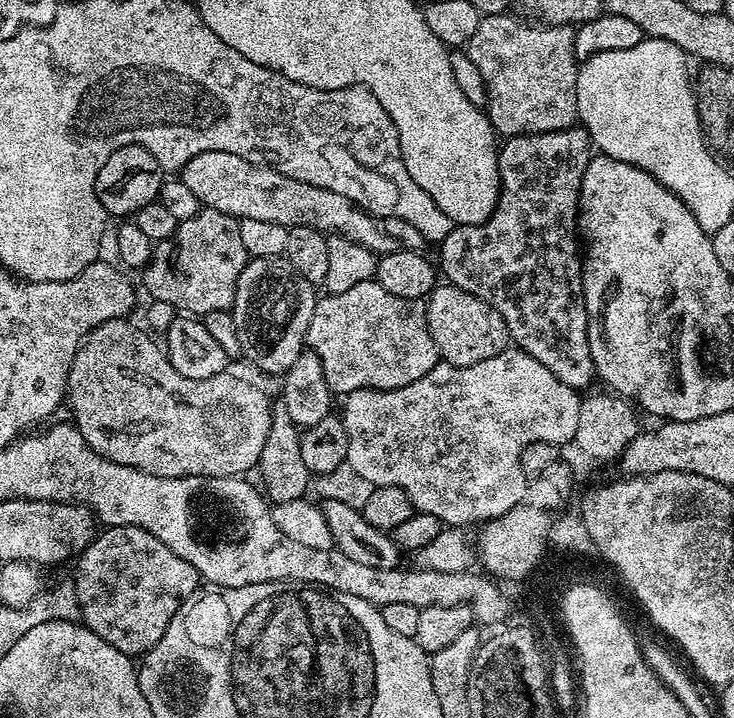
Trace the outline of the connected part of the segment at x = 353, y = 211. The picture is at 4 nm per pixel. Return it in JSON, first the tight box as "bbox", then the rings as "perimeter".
{"bbox":[179,150,425,257],"perimeter":[[[210,150],[194,154],[190,162],[180,169],[179,180],[190,189],[190,194],[200,200],[201,205],[222,210],[222,214],[235,216],[242,221],[246,218],[259,218],[262,222],[278,222],[289,229],[294,226],[310,226],[325,234],[344,236],[347,240],[366,246],[377,257],[399,252],[419,252],[425,247],[424,236],[417,227],[410,226],[402,218],[373,216],[359,208],[350,198],[334,194],[334,190],[322,190],[322,186],[310,186],[298,182],[264,164],[252,164],[242,158],[239,152]]]}

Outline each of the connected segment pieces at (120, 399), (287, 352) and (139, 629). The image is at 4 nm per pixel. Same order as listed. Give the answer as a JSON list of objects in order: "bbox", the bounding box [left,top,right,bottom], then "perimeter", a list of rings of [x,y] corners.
[{"bbox":[66,319,272,478],"perimeter":[[[127,319],[107,320],[89,332],[70,366],[66,404],[72,407],[71,419],[90,450],[110,462],[162,478],[240,476],[259,465],[262,446],[266,446],[266,434],[270,434],[272,425],[272,404],[267,394],[258,385],[231,376],[228,370],[214,374],[214,378],[197,380],[178,374],[161,345],[159,348],[143,327],[135,328],[128,323]]]},{"bbox":[230,256,317,372],"perimeter":[[[284,256],[249,259],[238,278],[230,309],[238,330],[238,342],[242,342],[243,359],[264,372],[288,372],[290,366],[298,362],[298,354],[305,351],[317,299],[314,285],[306,282]]]},{"bbox":[74,524,202,658],"perimeter":[[[129,524],[117,528],[108,526],[97,531],[90,546],[80,553],[74,567],[74,599],[80,607],[78,616],[84,627],[98,634],[102,642],[110,642],[114,650],[122,650],[122,654],[133,658],[143,657],[160,641],[162,634],[166,634],[170,618],[174,618],[182,602],[190,598],[190,594],[194,594],[202,584],[198,570],[194,570],[186,558],[178,558],[178,554],[174,554],[166,542],[158,542],[154,534]]]}]

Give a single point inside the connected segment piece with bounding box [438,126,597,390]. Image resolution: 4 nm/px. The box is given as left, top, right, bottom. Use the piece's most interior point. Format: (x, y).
(526, 260)

